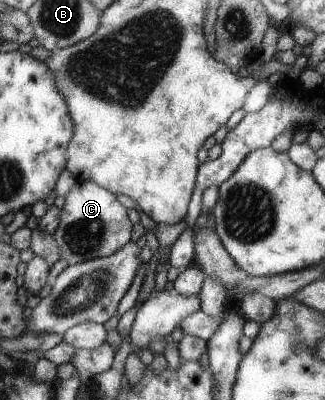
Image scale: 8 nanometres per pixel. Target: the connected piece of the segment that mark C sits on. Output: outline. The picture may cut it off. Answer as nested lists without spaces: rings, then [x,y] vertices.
[[[93,181],[75,183],[65,196],[65,204],[60,211],[58,231],[52,236],[61,249],[61,259],[69,265],[113,255],[131,241],[133,225],[127,219],[127,208],[117,200],[117,194]]]

